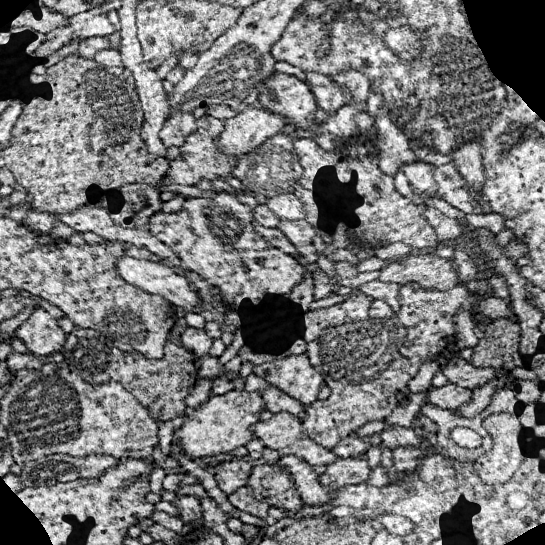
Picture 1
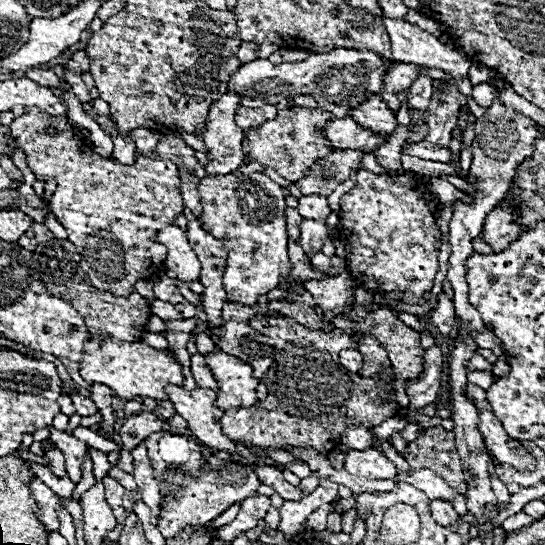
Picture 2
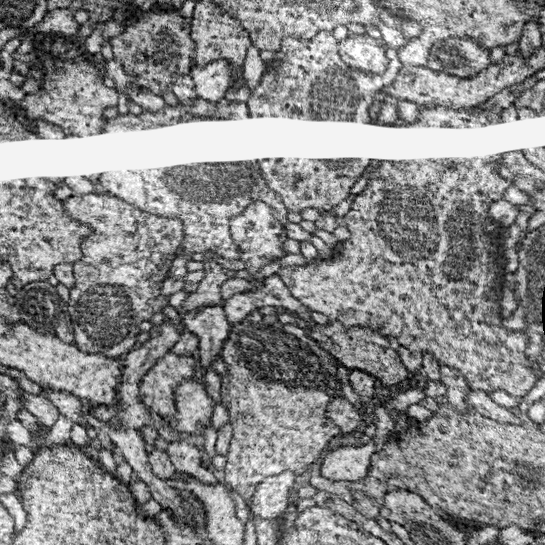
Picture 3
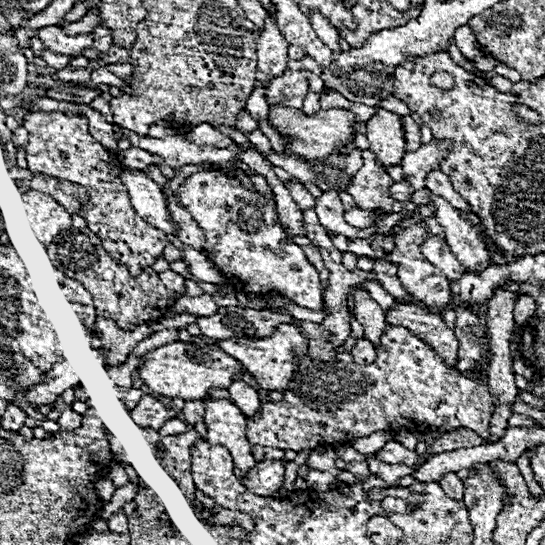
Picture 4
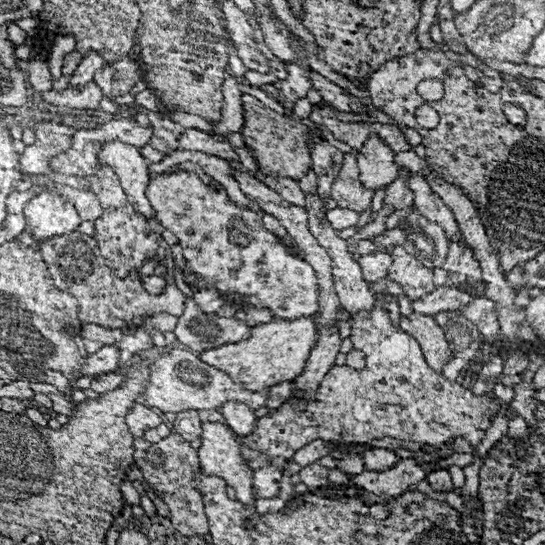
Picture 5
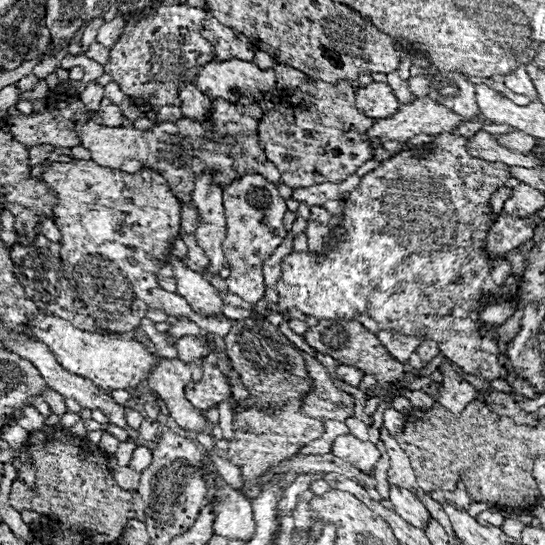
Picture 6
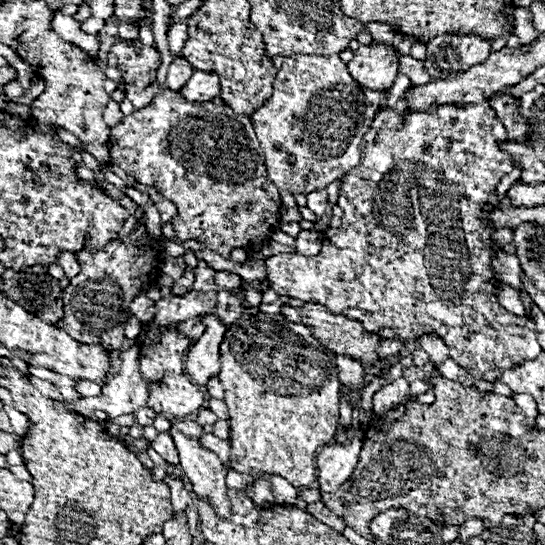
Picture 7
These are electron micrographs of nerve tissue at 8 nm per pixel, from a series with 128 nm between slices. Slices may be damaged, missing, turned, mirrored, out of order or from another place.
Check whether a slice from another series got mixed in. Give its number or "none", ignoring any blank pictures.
none

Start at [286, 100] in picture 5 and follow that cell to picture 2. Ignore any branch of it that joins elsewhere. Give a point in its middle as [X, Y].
[246, 118]

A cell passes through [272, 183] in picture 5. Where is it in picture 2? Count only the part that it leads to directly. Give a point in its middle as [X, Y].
[292, 218]

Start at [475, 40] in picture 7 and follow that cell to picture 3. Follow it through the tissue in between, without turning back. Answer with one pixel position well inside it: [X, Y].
[462, 56]

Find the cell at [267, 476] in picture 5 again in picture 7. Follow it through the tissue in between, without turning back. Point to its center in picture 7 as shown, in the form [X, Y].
[176, 531]

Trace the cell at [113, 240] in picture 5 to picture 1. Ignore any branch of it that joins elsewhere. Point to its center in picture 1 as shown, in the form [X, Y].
[85, 285]

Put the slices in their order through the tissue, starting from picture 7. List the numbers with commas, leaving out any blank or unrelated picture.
7, 3, 6, 2, 1, 4, 5

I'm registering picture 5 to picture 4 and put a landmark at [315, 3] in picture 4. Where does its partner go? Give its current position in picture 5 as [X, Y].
[299, 22]

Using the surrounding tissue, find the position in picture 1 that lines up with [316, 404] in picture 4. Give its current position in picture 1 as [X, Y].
[361, 373]

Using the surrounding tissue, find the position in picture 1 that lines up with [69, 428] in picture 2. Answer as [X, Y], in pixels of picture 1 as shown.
[170, 517]

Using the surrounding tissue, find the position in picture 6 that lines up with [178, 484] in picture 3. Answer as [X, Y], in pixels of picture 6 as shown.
[170, 457]

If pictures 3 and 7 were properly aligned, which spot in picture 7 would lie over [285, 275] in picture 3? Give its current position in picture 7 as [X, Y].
[274, 261]

